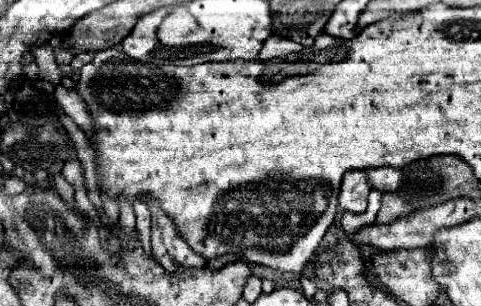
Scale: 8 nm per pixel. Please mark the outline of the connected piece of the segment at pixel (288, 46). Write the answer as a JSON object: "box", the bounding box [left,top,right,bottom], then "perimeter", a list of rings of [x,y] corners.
{"box":[260,36,302,60],"perimeter":[[[270,36],[266,42],[264,42],[264,48],[260,52],[260,60],[270,60],[270,58],[280,58],[280,56],[288,56],[292,52],[300,52],[302,46],[290,38],[284,38],[284,36]]]}

